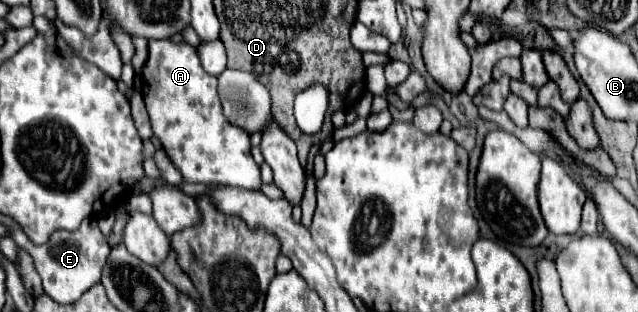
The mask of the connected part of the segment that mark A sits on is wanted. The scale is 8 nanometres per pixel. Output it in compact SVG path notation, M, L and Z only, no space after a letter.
M148 40L148 60L142 72L144 88L142 96L152 120L154 134L162 140L170 160L174 166L182 172L186 182L204 182L208 184L210 180L222 180L228 178L230 186L248 186L248 188L260 188L260 168L254 162L250 154L250 134L226 120L222 114L222 104L216 92L218 80L202 68L196 48L190 44L176 44L172 40Z

